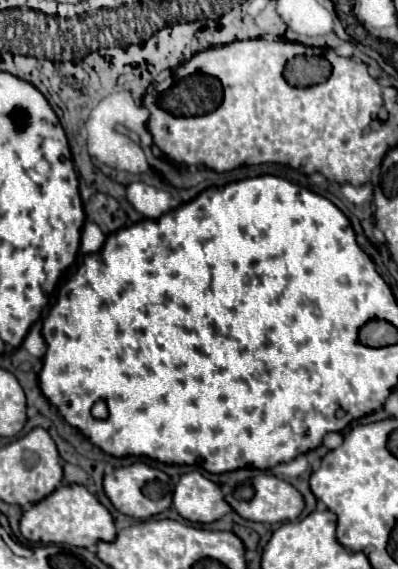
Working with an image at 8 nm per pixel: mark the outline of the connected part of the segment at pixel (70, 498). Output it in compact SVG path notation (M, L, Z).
M61 485L49 497L35 503L23 513L21 533L31 543L69 543L75 547L91 547L99 541L113 541L117 531L111 513L85 485Z

